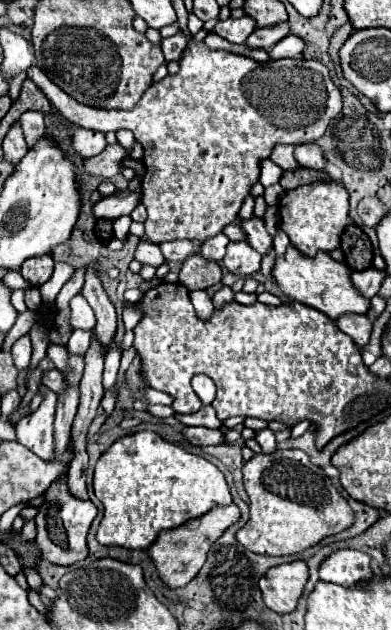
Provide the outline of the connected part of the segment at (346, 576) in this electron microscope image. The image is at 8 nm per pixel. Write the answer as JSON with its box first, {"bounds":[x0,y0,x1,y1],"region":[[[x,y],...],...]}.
{"bounds":[320,549,372,585],"region":[[[338,549],[330,553],[320,565],[320,579],[338,585],[356,585],[372,577],[370,557],[356,549]]]}

